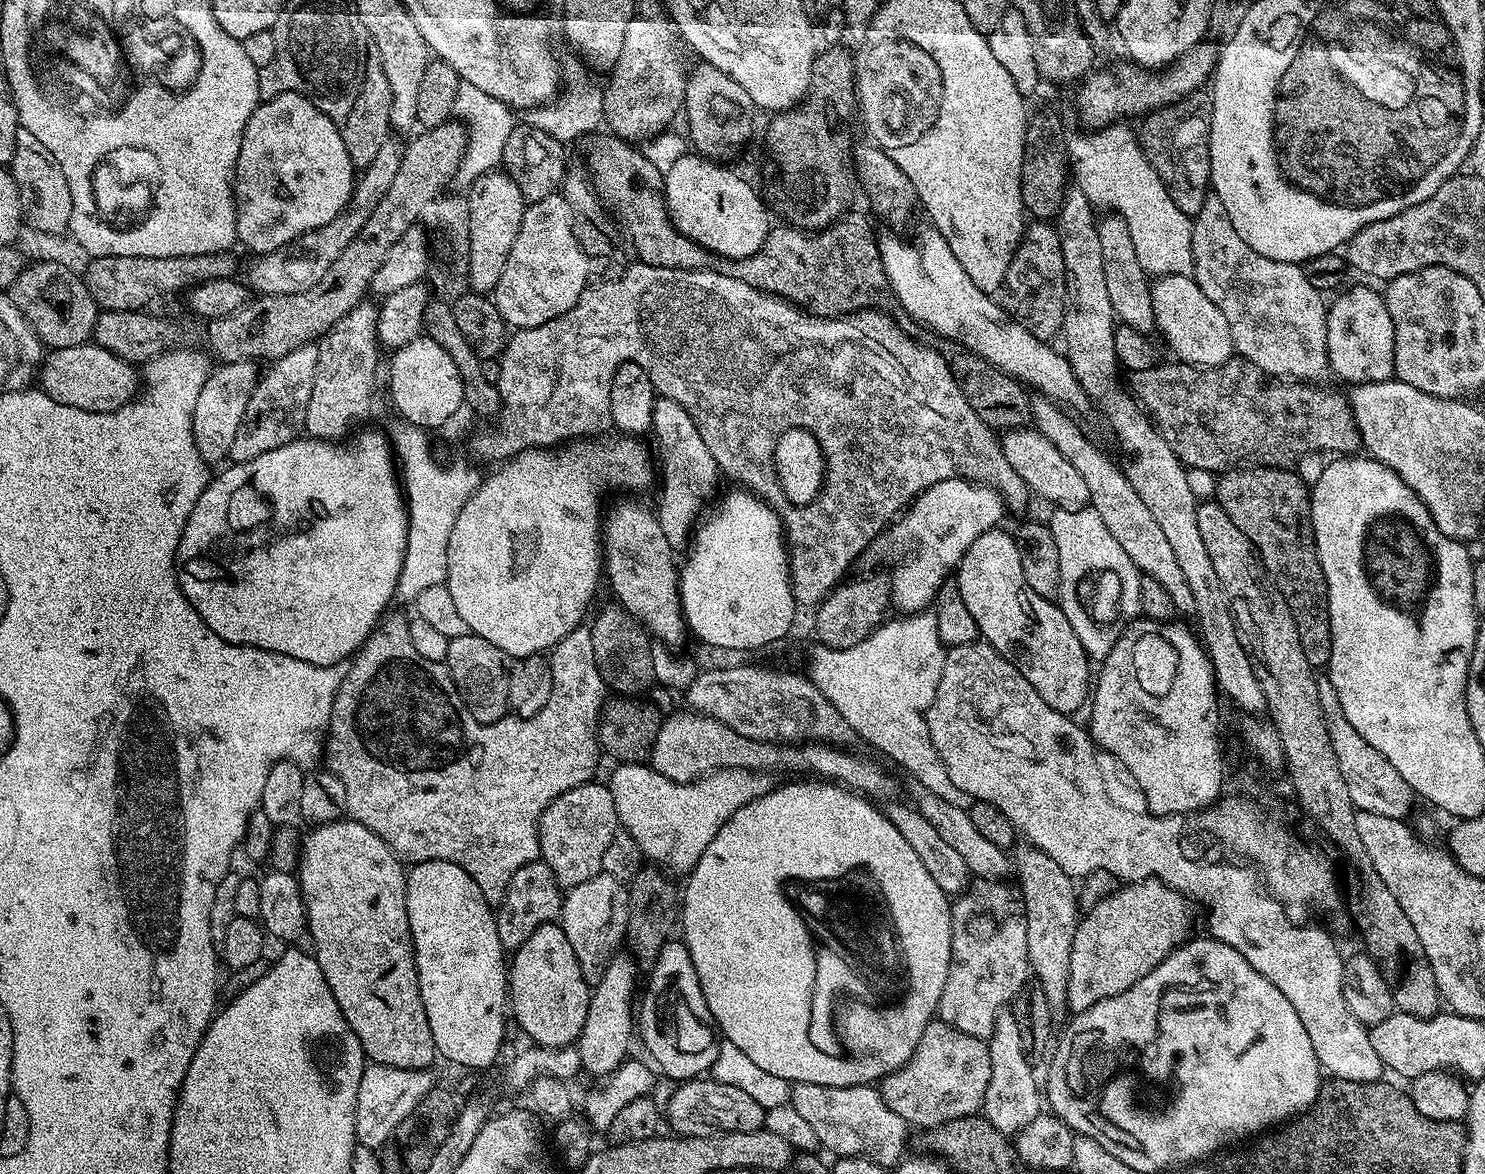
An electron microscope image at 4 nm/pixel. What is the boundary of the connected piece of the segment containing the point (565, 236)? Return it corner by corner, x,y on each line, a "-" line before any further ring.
560,194
547,196
528,204
525,209
524,216
519,217
518,238
514,238
510,258
506,258
506,270
502,270
498,286
490,293
490,299
496,305
498,314
502,314
504,323
512,330
542,326
566,314
566,310
575,306
590,283
588,259
572,233
572,209
569,208
567,199

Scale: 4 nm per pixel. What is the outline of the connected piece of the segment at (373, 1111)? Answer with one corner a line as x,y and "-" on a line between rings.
369,1063
362,1074
362,1082
358,1082
358,1106
356,1107
356,1143
362,1148
373,1150
383,1149
387,1144
392,1131
426,1098
426,1094
432,1091
434,1081
433,1073
428,1070
415,1072
414,1070
402,1070
385,1064

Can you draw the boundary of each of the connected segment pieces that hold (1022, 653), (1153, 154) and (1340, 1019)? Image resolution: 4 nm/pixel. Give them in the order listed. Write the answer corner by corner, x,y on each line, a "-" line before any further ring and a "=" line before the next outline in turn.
993,530
974,538
970,550
960,560
960,567
955,569
954,581
960,591
960,600
968,611
970,619
976,623
983,639
992,647
1011,658
1020,672
1028,672
1028,652
1040,652
1040,596
1024,585
1022,578
1022,558
1016,537
1011,531
=
1211,91
1192,92
1176,104
1147,113
1143,119
1138,127
1138,139
1150,166
1154,166
1158,178
1162,178
1167,186
1170,198
1174,198
1174,206
1194,218
1210,194
1212,175
1208,135
1212,125
=
1339,947
1334,950
1261,950
1256,952
1252,965
1266,982
1274,982
1274,986
1286,994
1298,1018
1302,1018
1306,1034
1310,1034
1310,1046
1314,1046
1321,1069
1329,1077
1350,1082
1376,1082
1383,1077
1380,1075
1386,1064
1374,1054
1368,1028
1360,1024
1346,1006
1342,994
1345,957
1341,954

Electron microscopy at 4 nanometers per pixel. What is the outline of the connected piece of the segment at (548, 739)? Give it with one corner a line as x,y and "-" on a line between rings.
392,615
383,617
382,623
369,634
359,652
351,657
342,678
342,686
338,686
332,717
328,723
328,738
324,745
323,759
326,761
327,771
333,772
342,782
342,786
346,786
347,815
362,826
374,830
374,834
378,834
383,843
389,844
401,861
409,865
421,864
427,860
454,862
454,866
462,866
462,870
466,870
466,874
470,874
470,878
478,882
482,898
487,904
499,906
510,886
510,878
514,878
514,874
518,874
522,866
540,855
540,815
546,810
548,803
578,786
589,783
595,777
592,775
596,772
596,759
602,756
596,725
600,723
600,713
606,703
606,687
595,666
591,634
588,630
571,632
551,649
548,665
552,675
552,689
546,706
538,710
538,714
526,717
509,714
493,724
480,724
474,714
466,710
447,667
438,662
430,662
430,658
422,658
422,654
414,650
414,645
410,642
409,617

